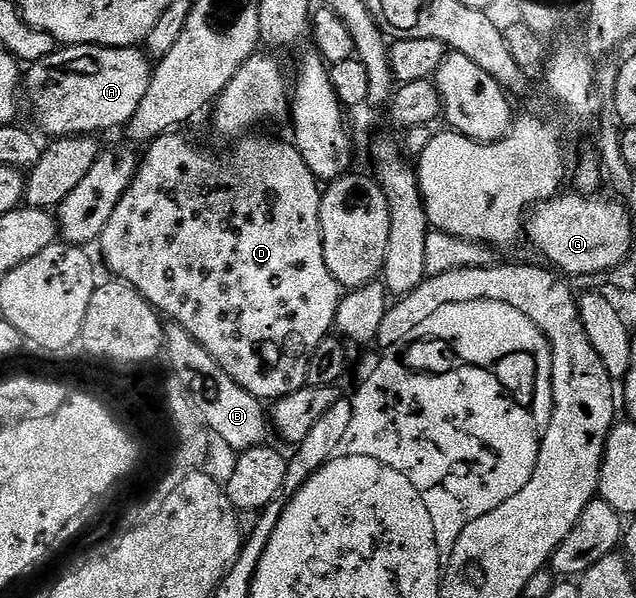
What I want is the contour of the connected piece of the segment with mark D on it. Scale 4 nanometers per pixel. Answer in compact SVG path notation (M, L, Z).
M179 134L159 136L146 145L147 152L138 161L135 177L125 190L121 202L117 202L117 210L113 210L113 218L105 226L97 241L97 248L103 251L103 260L111 271L112 277L133 286L146 298L160 317L166 318L171 324L179 324L187 333L213 354L220 366L249 394L258 400L274 402L283 396L292 396L300 392L307 384L309 362L321 346L323 340L332 335L335 328L335 315L339 309L341 289L339 284L329 274L329 266L325 266L325 250L321 234L321 218L319 217L319 202L321 199L321 184L315 175L305 166L305 158L296 150L294 143L283 140L270 140L267 136L247 134L236 139L228 152L218 156L191 140L186 140Z

